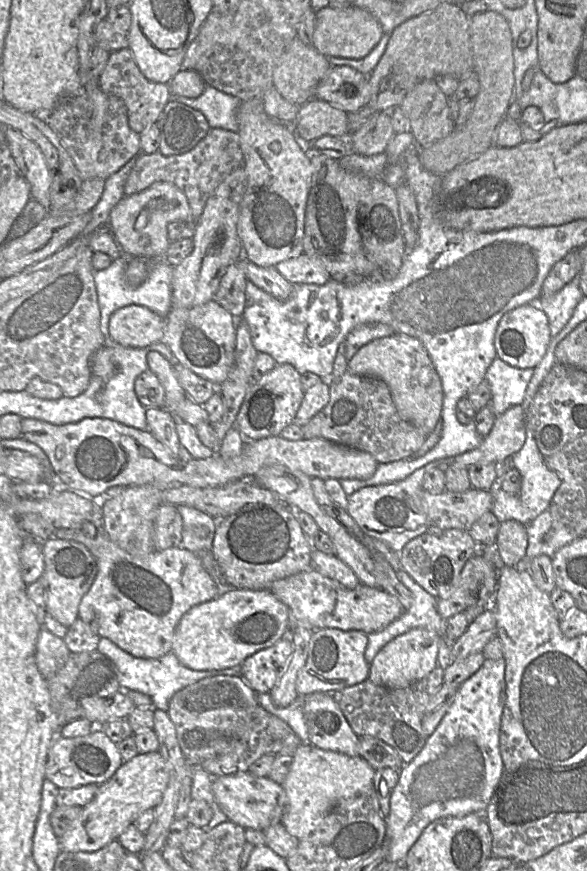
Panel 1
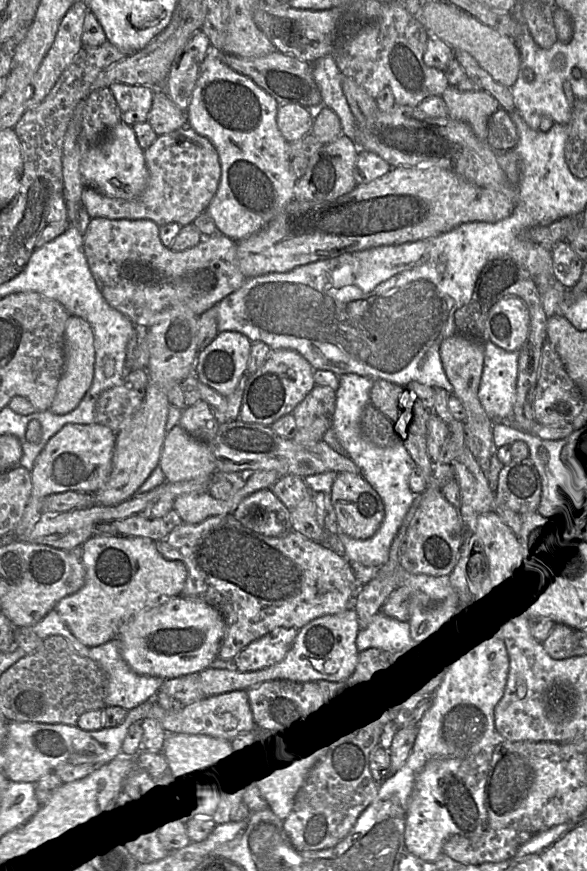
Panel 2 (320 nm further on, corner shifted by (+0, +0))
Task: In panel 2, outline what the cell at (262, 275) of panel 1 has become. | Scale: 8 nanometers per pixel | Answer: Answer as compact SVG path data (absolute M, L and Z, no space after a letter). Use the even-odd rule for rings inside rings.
M92 218L83 235L84 252L97 287L110 306L127 316L137 328L148 329L159 321L159 313L173 306L186 306L197 316L238 290L246 281L237 257L237 242L219 232L196 246L173 251L160 240L159 225L149 219Z

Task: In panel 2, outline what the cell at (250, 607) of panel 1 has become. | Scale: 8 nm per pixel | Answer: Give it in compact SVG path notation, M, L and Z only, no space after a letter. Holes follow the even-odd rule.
M175 596L147 609L122 626L118 640L124 661L137 674L164 680L198 673L218 658L225 623L218 610L199 600Z

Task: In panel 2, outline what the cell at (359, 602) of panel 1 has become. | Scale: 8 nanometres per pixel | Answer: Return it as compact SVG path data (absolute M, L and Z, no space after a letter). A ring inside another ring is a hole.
M232 514L212 516L198 524L183 522L168 536L154 542L164 559L180 561L186 566L187 578L179 596L205 602L222 615L225 634L218 652L221 660L233 659L251 642L275 629L299 630L316 618L353 608L361 588L351 563L324 543L312 541L296 531L282 537L262 536L245 528Z

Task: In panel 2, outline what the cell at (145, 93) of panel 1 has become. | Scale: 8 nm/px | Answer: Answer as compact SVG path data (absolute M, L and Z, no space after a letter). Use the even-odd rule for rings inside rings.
M114 83L110 88L120 108L123 122L134 125L147 121L157 88L124 83Z

